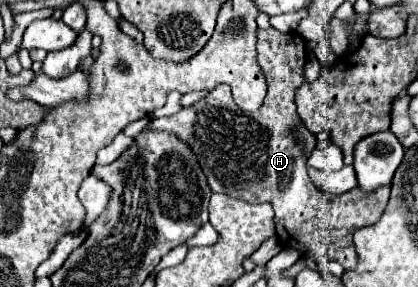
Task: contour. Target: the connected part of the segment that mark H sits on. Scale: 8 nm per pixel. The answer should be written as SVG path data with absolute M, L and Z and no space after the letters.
M258 29L256 51L256 63L268 83L268 95L260 107L260 121L236 105L230 85L218 85L208 97L184 107L176 115L152 119L148 129L168 131L184 141L200 159L200 167L214 191L240 197L248 203L270 201L276 213L276 235L282 247L296 249L301 256L326 253L328 259L338 261L344 269L354 269L358 253L352 243L352 233L382 217L390 199L390 187L380 187L376 193L364 193L356 187L342 195L328 195L312 183L304 145L294 133L302 127L294 93L306 83L306 43L298 33Z

